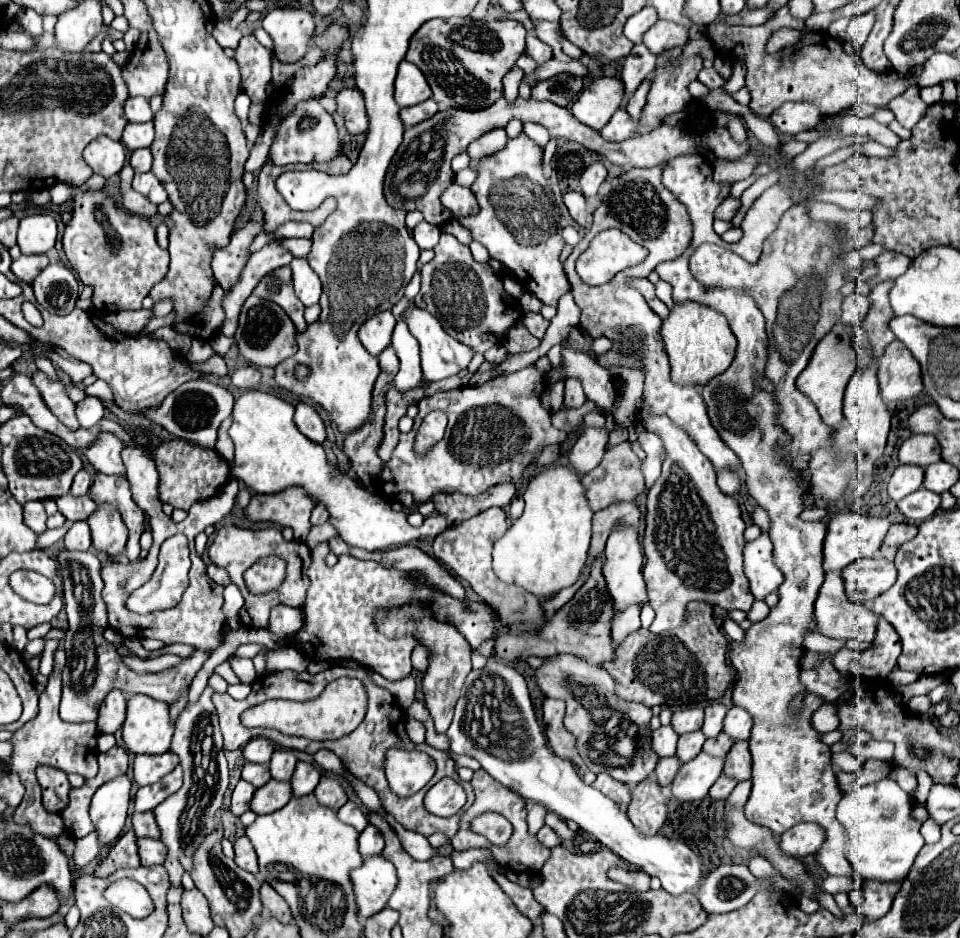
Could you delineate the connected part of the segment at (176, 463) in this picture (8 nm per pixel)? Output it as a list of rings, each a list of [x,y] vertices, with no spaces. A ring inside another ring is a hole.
[[[170,440],[162,442],[158,448],[148,452],[156,462],[156,470],[160,474],[160,500],[172,504],[174,508],[190,510],[190,506],[206,496],[214,496],[222,484],[226,484],[230,468],[228,462],[216,452],[204,452],[200,446],[192,446],[186,440]]]

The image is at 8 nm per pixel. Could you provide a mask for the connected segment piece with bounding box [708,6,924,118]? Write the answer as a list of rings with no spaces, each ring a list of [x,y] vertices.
[[[782,6],[772,20],[768,20],[762,26],[724,26],[722,16],[710,24],[710,40],[714,42],[714,48],[720,56],[738,58],[746,56],[748,62],[748,74],[746,74],[746,86],[750,88],[752,102],[748,104],[750,110],[762,118],[770,118],[774,110],[778,110],[784,102],[790,100],[816,100],[822,104],[824,112],[828,116],[836,116],[842,110],[850,110],[856,104],[874,104],[874,106],[886,106],[888,100],[900,96],[910,84],[916,84],[920,78],[924,66],[912,68],[912,72],[906,78],[900,78],[894,84],[882,84],[880,74],[870,72],[864,68],[864,62],[858,54],[846,54],[842,50],[842,44],[832,38],[826,32],[812,32],[804,34],[802,40],[790,48],[784,48],[778,54],[764,54],[766,38],[770,38],[780,28],[804,28],[804,20],[790,14],[788,6]]]

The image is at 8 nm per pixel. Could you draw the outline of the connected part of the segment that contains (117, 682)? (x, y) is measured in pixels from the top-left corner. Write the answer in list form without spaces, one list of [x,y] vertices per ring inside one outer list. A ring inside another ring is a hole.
[[[62,550],[58,554],[60,574],[64,578],[64,610],[68,614],[68,630],[64,636],[66,650],[66,666],[62,670],[62,702],[60,702],[60,718],[66,722],[96,722],[98,708],[106,694],[114,688],[126,694],[148,694],[150,698],[164,700],[172,704],[180,690],[188,688],[194,674],[202,668],[210,654],[192,652],[182,658],[182,662],[164,672],[144,672],[138,674],[128,668],[116,648],[104,640],[104,630],[108,626],[108,610],[102,600],[102,564],[96,554],[88,552],[68,552]]]

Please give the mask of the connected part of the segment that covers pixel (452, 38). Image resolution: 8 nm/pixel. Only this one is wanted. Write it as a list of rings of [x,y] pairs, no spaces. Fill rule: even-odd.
[[[456,18],[456,20],[428,20],[422,24],[416,34],[410,40],[410,48],[406,54],[406,60],[416,64],[422,74],[426,76],[434,100],[438,104],[454,106],[454,108],[468,108],[468,110],[480,110],[492,106],[496,100],[504,96],[502,78],[516,66],[516,60],[526,50],[526,28],[516,20],[504,20],[504,22],[476,22],[472,18]]]

